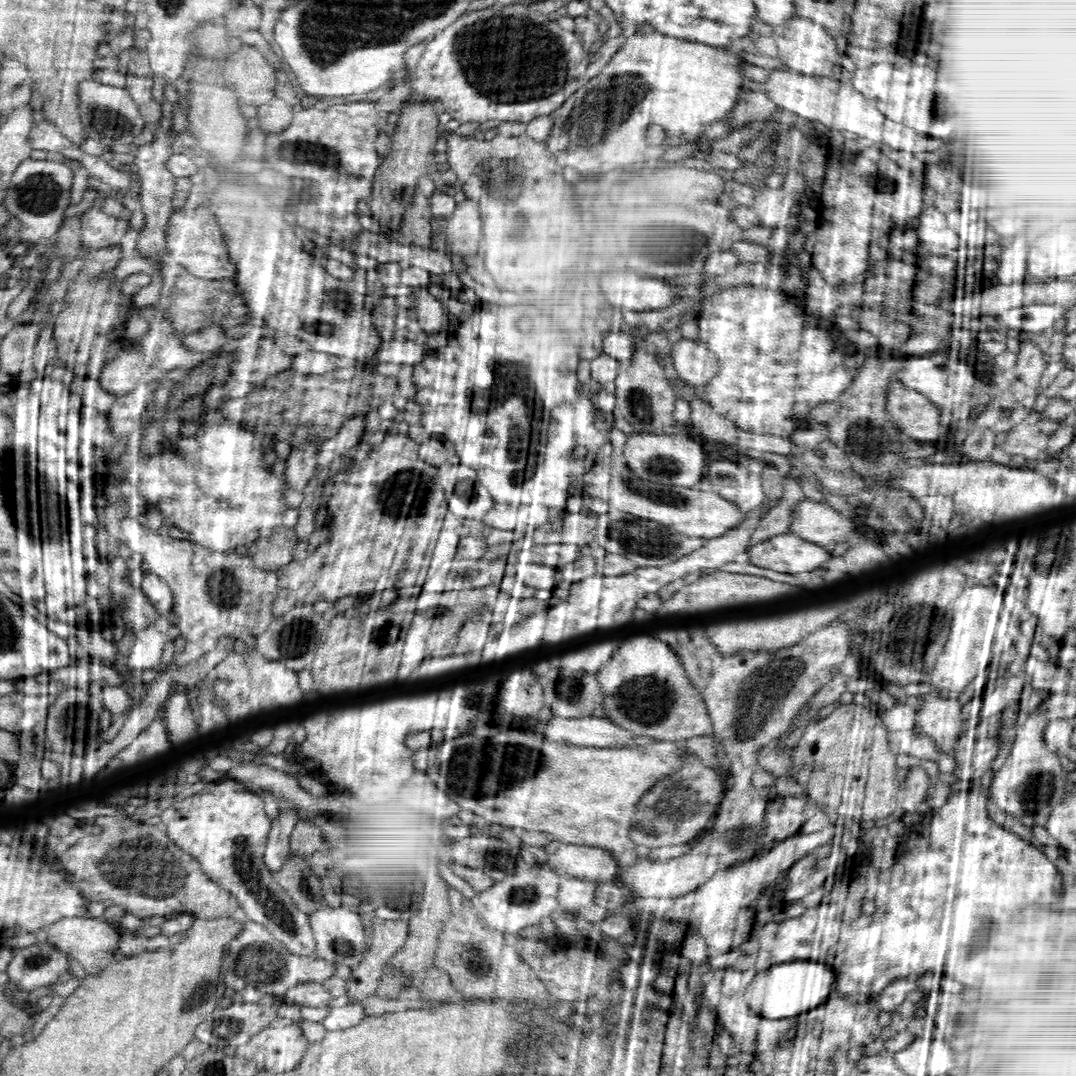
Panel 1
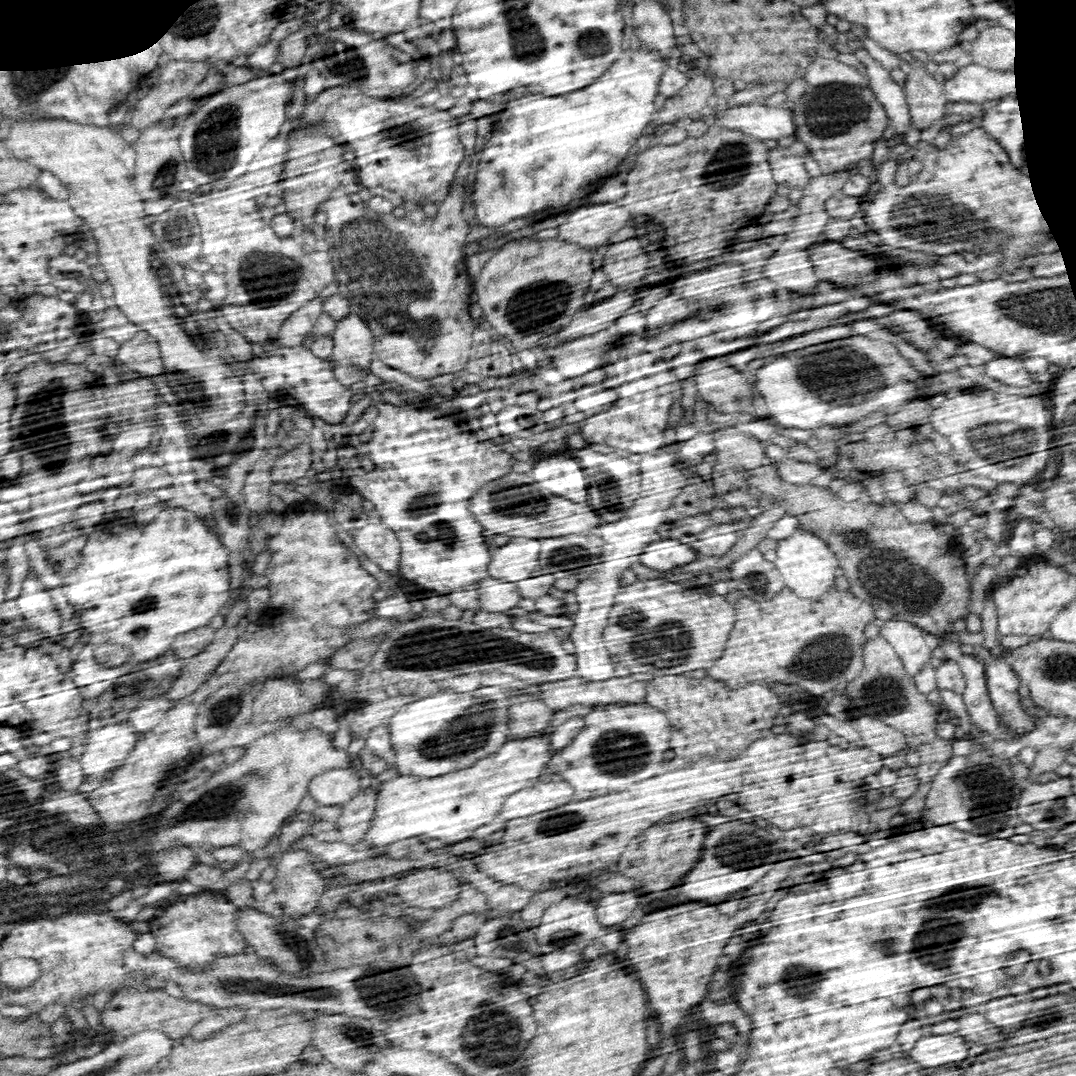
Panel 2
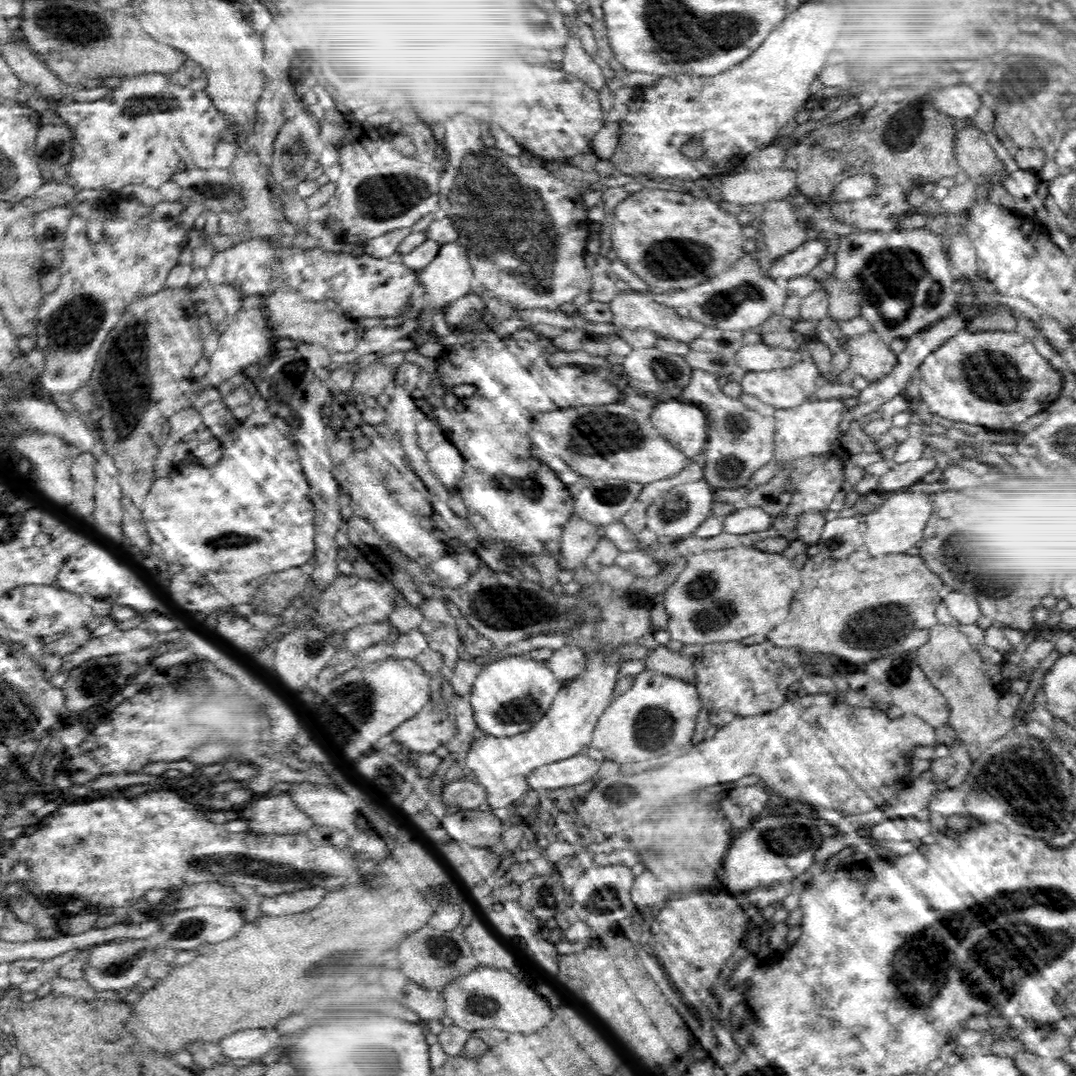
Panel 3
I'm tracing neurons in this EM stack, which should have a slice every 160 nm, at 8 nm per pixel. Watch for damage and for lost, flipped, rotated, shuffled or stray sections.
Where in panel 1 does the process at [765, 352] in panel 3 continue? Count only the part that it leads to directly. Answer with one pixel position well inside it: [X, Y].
[695, 364]

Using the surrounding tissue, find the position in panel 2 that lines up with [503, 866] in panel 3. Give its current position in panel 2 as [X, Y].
[455, 917]

